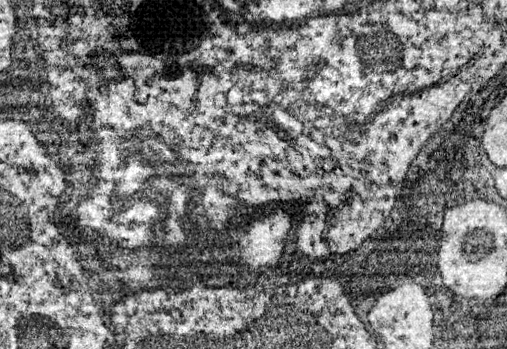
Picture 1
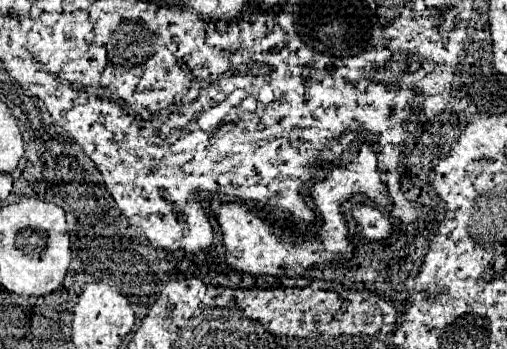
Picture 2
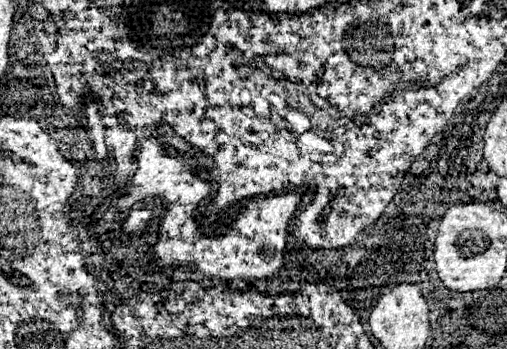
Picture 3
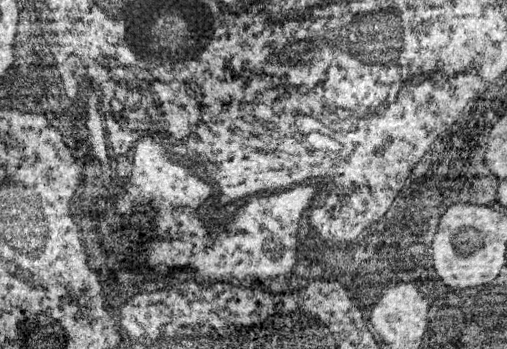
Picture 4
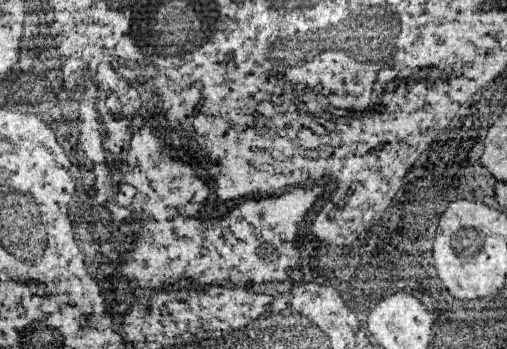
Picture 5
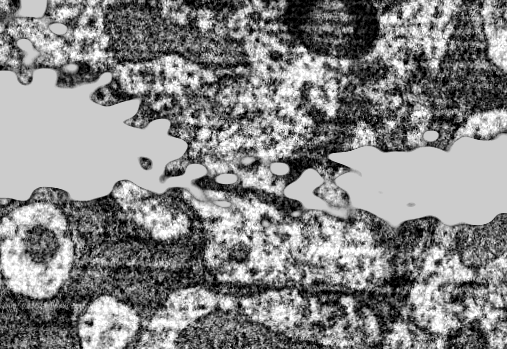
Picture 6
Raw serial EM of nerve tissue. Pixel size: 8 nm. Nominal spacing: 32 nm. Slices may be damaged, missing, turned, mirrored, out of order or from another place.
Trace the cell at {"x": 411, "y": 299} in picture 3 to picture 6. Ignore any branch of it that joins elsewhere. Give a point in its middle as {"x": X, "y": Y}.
{"x": 106, "y": 327}

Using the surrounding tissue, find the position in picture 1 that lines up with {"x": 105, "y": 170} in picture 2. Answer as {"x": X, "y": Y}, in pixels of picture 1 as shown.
{"x": 401, "y": 171}

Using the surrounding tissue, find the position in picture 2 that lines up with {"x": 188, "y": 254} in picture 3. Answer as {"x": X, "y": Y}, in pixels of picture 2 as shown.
{"x": 321, "y": 257}

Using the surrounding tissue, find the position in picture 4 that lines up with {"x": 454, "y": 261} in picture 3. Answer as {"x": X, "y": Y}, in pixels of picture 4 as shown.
{"x": 452, "y": 258}

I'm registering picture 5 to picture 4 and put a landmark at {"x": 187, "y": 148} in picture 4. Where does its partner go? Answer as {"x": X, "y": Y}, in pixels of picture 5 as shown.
{"x": 182, "y": 142}

